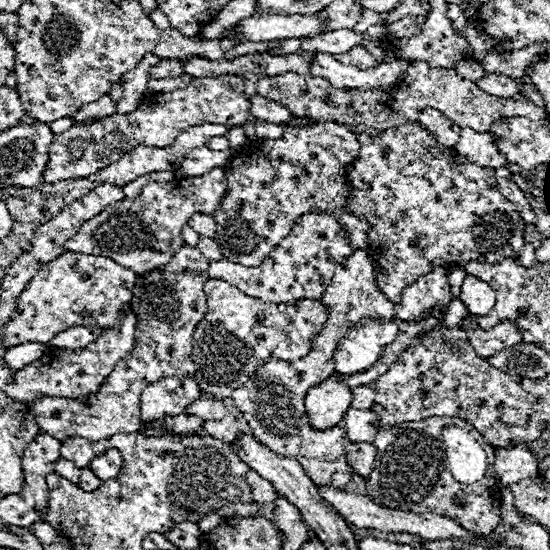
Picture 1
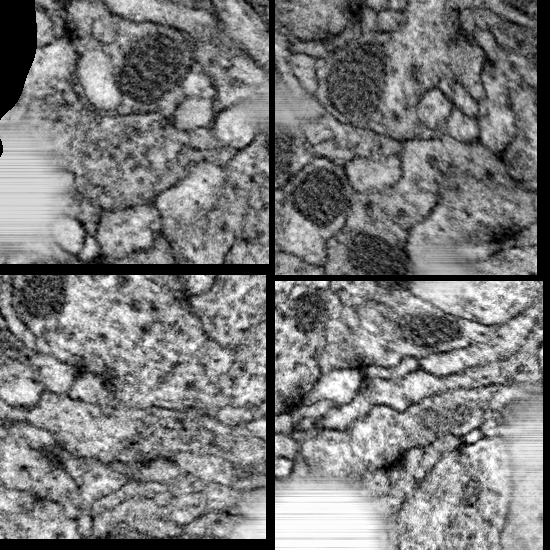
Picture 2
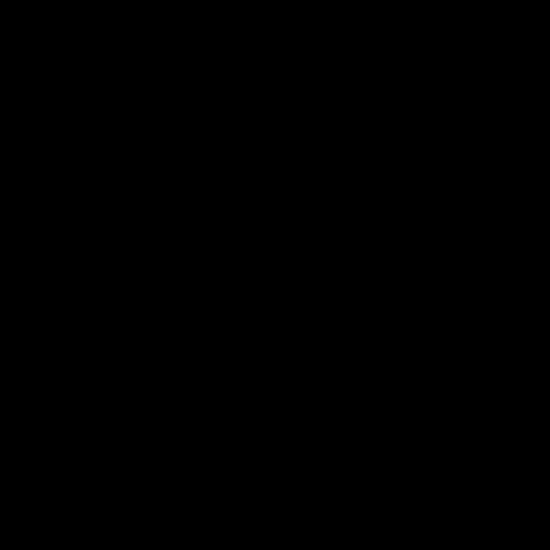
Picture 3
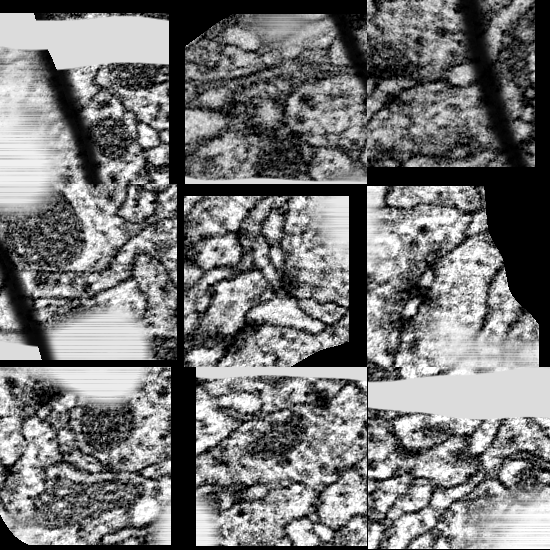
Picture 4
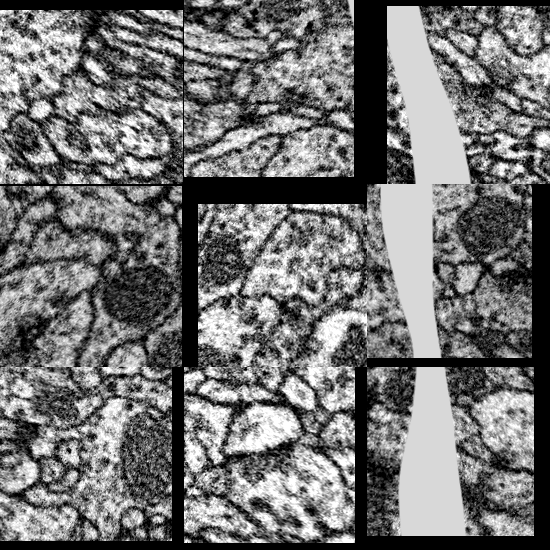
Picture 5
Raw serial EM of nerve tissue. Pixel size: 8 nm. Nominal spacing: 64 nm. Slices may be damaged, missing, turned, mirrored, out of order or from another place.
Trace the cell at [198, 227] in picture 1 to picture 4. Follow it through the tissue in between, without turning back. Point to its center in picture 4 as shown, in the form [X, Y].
[157, 156]

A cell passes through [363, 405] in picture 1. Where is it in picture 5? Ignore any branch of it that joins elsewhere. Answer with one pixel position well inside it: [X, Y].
[301, 397]

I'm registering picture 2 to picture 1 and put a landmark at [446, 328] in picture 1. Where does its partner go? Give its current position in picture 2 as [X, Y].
[103, 201]

